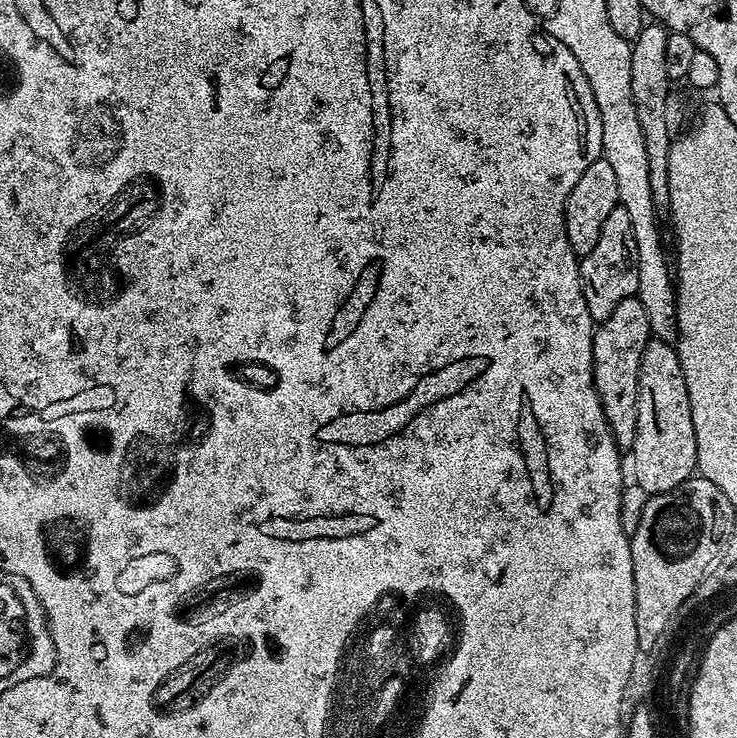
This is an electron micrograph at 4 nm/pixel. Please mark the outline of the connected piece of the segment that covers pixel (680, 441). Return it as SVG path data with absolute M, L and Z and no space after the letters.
M660 339L648 341L642 350L642 366L638 382L638 430L630 450L631 479L649 496L682 486L697 475L698 442L694 438L694 418L690 414L690 394L682 374L680 359L671 343Z

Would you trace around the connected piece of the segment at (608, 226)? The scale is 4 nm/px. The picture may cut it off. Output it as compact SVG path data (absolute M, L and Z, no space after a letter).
M622 206L610 210L594 250L590 250L590 254L586 254L580 260L580 281L582 294L586 298L586 310L590 310L590 318L594 322L610 318L610 314L614 314L614 309L625 298L637 295L638 248L634 242L630 214Z

